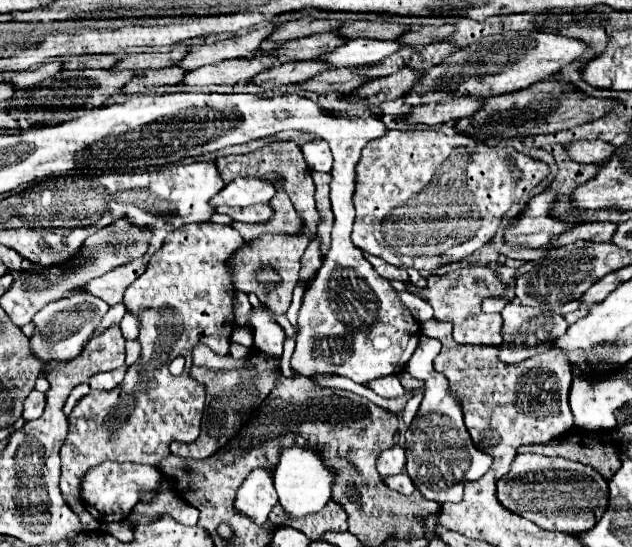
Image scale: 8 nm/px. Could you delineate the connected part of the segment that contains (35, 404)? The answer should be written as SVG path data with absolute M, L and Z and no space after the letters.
M34 389L34 391L28 395L28 399L24 401L24 415L22 415L22 417L24 417L26 421L38 419L38 417L42 415L42 411L44 411L44 405L46 405L46 395Z

